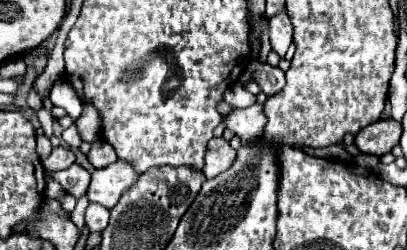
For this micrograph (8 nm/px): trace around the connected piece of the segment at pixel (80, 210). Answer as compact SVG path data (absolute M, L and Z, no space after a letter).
M80 197L80 199L78 199L78 203L76 203L75 209L70 215L71 221L78 227L80 232L85 226L86 207L88 207L88 199L86 199L86 197Z

